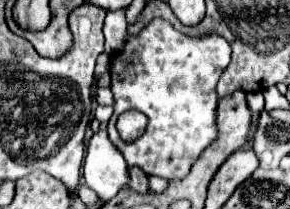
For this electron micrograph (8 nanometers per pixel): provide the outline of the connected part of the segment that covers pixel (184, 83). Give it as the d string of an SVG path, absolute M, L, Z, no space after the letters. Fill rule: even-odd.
M155 18L147 28L141 30L139 36L129 36L125 42L125 48L119 54L111 56L111 90L115 96L115 112L109 120L109 138L119 148L119 152L125 156L129 166L139 166L149 176L161 176L165 180L177 180L189 174L193 162L199 158L199 154L215 142L217 138L217 80L221 78L223 70L227 68L231 58L229 44L217 36L205 36L205 38L189 38L181 32L177 32L169 22ZM125 110L139 110L149 118L147 130L141 138L127 144L119 138L119 132L115 128L115 122L119 114Z

